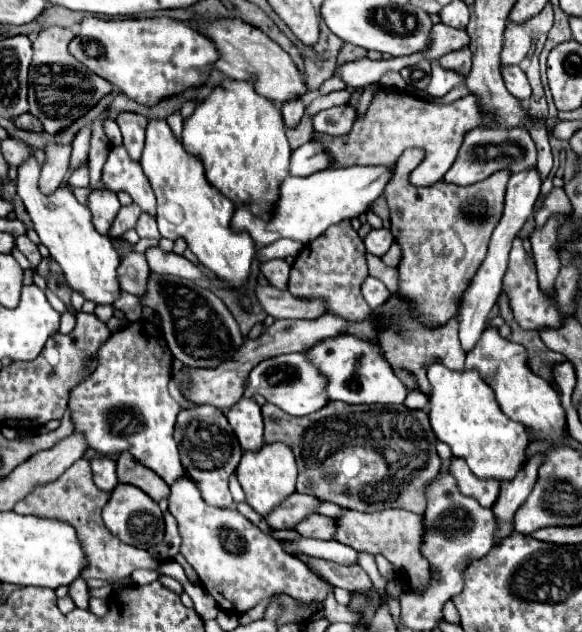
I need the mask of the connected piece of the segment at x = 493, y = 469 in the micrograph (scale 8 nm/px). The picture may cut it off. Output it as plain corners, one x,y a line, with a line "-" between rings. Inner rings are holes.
433,364
427,378
433,386
429,396
431,428
435,436
451,448
453,458
463,458
477,478
495,478
497,482
513,480
527,462
525,450
529,438
523,424
503,416
491,388
487,388
481,376
471,370
451,372
449,368
443,368
443,364

